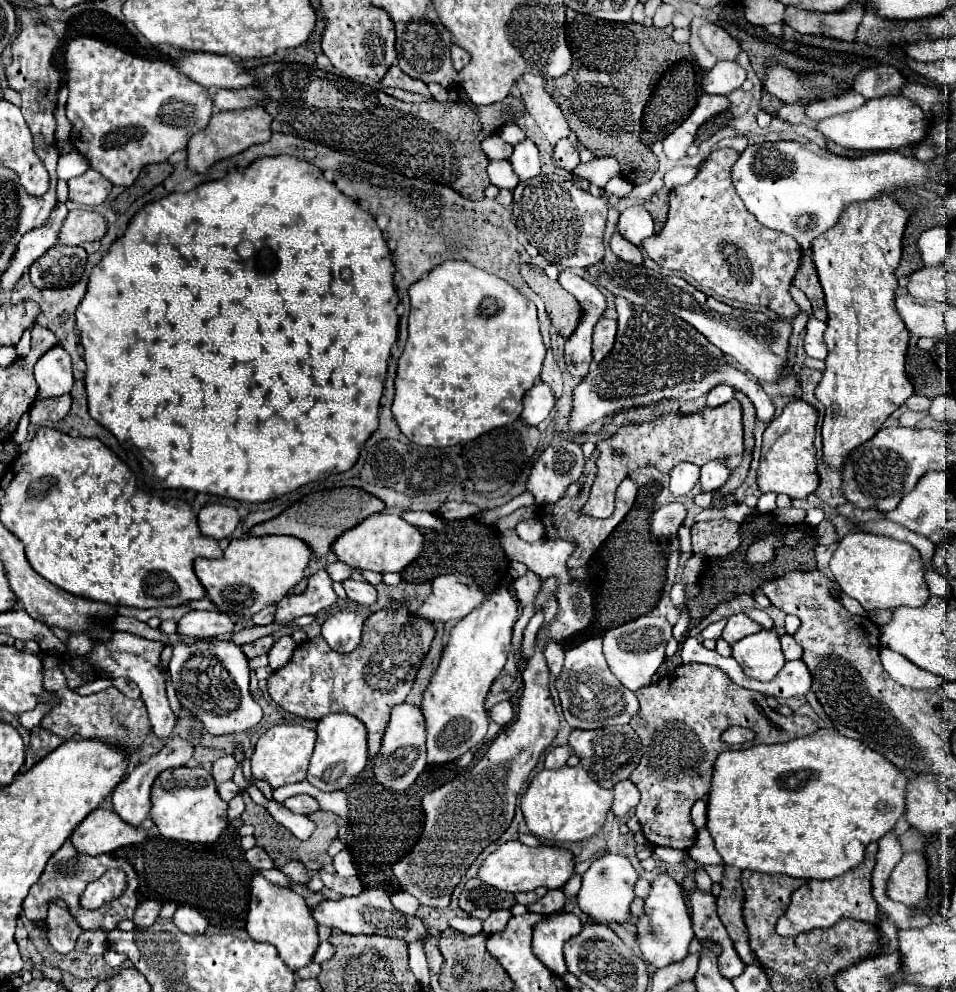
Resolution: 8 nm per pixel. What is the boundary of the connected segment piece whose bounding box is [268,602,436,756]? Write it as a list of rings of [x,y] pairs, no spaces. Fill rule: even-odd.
[[[394,602],[366,618],[362,642],[350,654],[334,652],[322,636],[316,636],[314,640],[298,644],[290,662],[286,666],[282,666],[280,670],[276,670],[268,678],[268,694],[280,708],[284,708],[286,712],[296,714],[300,718],[306,718],[306,720],[320,720],[332,712],[346,712],[346,714],[360,718],[360,722],[366,724],[368,754],[370,756],[378,754],[380,738],[384,734],[384,726],[388,724],[390,710],[392,710],[392,706],[402,704],[406,700],[406,696],[410,694],[416,672],[418,672],[424,656],[428,654],[430,642],[434,640],[434,636],[436,636],[436,628],[430,620],[412,616],[412,612],[408,610],[408,606],[404,602]]]

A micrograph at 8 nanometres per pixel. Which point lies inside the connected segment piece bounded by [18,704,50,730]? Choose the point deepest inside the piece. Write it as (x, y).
(31, 719)

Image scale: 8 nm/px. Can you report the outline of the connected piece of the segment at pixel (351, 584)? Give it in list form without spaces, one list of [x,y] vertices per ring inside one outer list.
[[[344,580],[342,582],[346,596],[358,604],[374,604],[376,602],[376,588],[368,582],[358,582],[358,580]]]

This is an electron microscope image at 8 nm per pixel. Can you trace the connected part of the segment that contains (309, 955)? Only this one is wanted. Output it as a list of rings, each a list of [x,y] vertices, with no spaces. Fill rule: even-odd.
[[[254,876],[250,886],[252,886],[250,912],[248,912],[248,920],[246,920],[246,930],[248,930],[250,938],[256,942],[266,942],[266,944],[276,946],[278,956],[292,972],[308,966],[316,954],[320,938],[316,932],[316,920],[312,918],[312,912],[306,906],[304,898],[298,896],[296,892],[292,892],[290,888],[274,886],[272,882],[264,880],[262,876]]]

